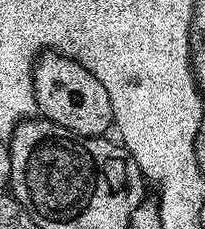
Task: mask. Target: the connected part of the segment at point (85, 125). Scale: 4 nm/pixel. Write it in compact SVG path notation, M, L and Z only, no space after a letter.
M47 51L34 63L34 104L37 112L43 118L60 127L64 127L69 133L76 133L80 137L101 137L111 132L114 116L112 115L112 99L108 99L108 91L104 91L104 83L88 71L80 63L76 63L71 57L62 53Z

